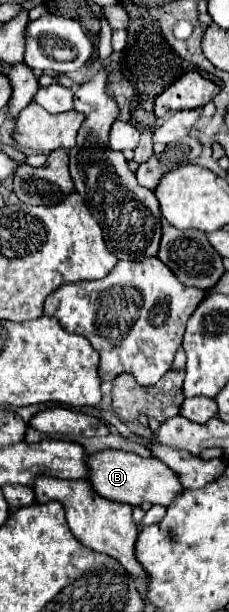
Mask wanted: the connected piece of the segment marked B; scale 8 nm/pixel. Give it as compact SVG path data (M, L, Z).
M99 451L95 453L95 477L89 477L91 485L95 485L97 493L101 497L107 497L111 501L119 501L119 503L129 503L129 505L141 505L143 501L147 503L157 503L157 505L171 505L179 495L183 495L183 485L179 475L169 469L161 459L157 457L139 457L135 453L125 453L125 451Z

